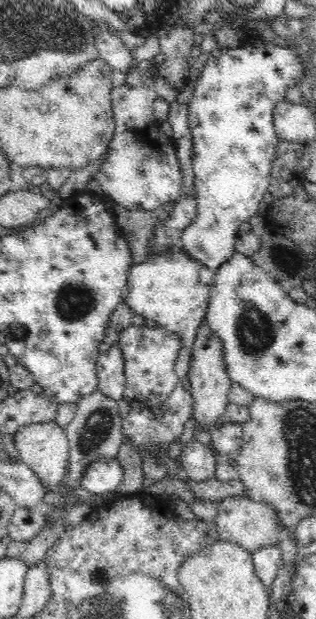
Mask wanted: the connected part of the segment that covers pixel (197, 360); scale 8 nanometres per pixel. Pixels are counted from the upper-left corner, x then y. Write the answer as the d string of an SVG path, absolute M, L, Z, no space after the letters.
M202 322L194 340L192 361L190 361L187 375L192 389L192 417L196 419L196 426L200 425L208 432L223 423L222 417L229 404L228 394L232 380L230 380L228 370L226 370L222 347L222 342L218 340L218 336L214 336L214 332L210 331L208 322Z

